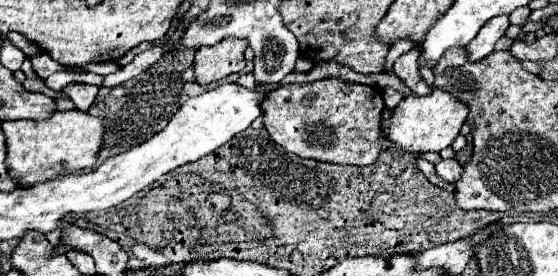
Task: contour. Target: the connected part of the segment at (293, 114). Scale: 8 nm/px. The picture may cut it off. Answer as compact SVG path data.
M337 78L279 86L261 102L263 124L273 142L301 158L341 166L369 166L377 162L381 152L379 136L383 108L381 90L375 86L345 84Z

